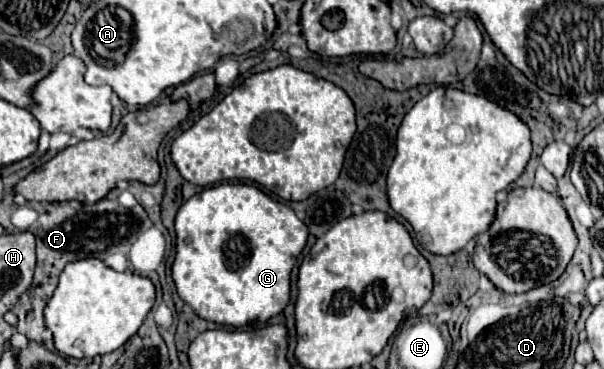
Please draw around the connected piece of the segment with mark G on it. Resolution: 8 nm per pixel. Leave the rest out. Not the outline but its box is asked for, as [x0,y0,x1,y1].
[172,184,308,328]

